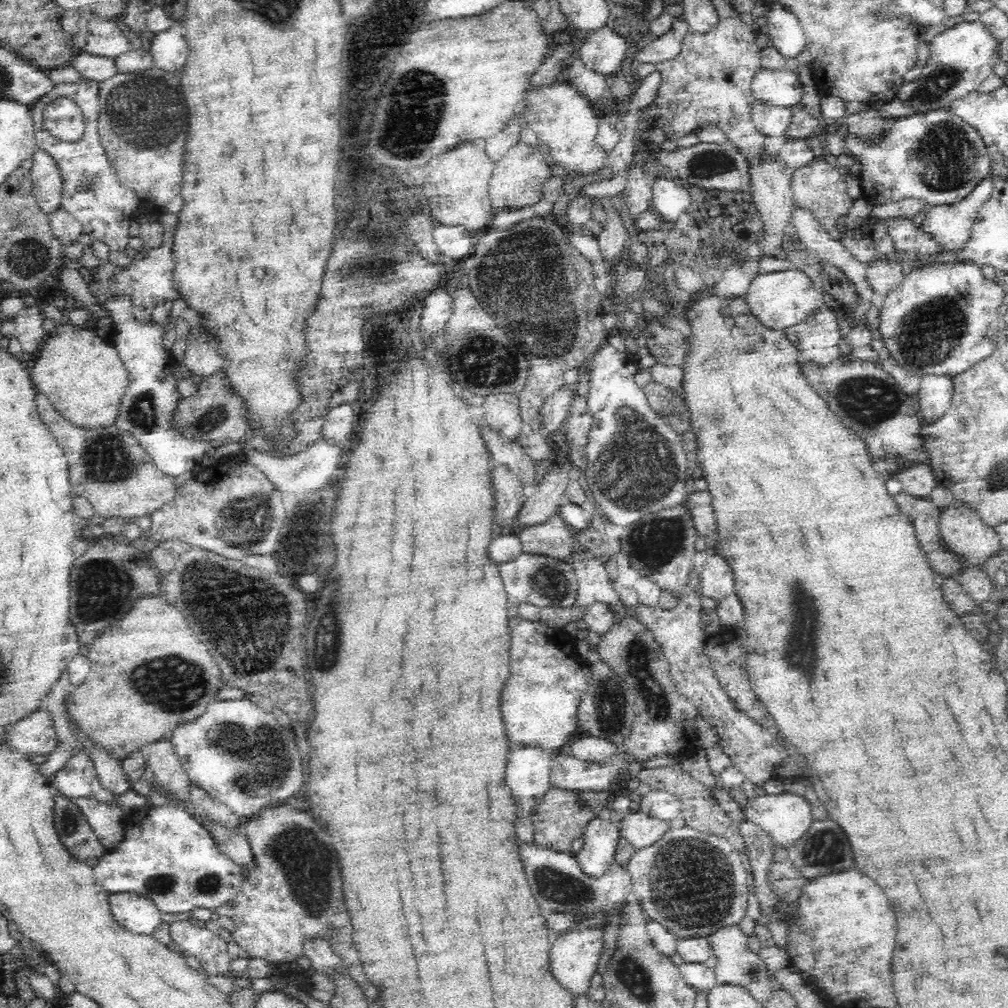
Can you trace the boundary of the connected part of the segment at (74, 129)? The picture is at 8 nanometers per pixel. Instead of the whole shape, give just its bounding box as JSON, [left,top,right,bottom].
[43,96,84,142]

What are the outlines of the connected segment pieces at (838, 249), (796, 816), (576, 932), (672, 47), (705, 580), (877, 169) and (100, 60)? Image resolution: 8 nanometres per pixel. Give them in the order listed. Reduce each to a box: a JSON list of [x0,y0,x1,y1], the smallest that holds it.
[[792,205,874,321],[742,791,814,848],[550,926,606,996],[636,16,688,65],[701,552,735,602],[844,108,992,207],[68,52,118,83]]

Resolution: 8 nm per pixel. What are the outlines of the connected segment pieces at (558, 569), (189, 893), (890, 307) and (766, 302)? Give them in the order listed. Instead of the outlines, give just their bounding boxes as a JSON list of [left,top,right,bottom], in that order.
[[497,553,579,608],[93,800,246,913],[875,262,1007,379],[743,266,824,331]]

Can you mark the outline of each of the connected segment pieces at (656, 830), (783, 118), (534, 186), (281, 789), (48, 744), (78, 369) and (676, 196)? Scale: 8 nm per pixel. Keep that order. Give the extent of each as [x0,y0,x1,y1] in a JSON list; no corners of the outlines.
[[620,812,671,850],[751,102,792,137],[489,142,552,210],[169,700,304,820],[10,706,58,755],[29,320,129,430],[651,175,691,224]]

